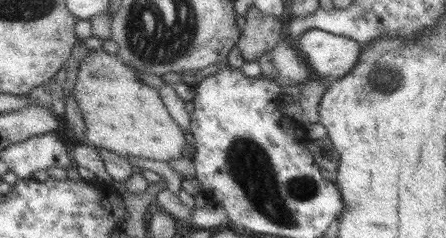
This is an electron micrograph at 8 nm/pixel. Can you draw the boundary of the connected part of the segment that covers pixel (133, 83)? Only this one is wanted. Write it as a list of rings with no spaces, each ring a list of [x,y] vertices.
[[[102,47],[90,50],[79,65],[77,80],[73,87],[79,111],[82,112],[82,117],[87,124],[86,140],[91,146],[116,152],[117,155],[124,157],[134,155],[134,157],[144,157],[144,159],[168,163],[183,157],[187,146],[185,131],[170,116],[158,92],[156,88],[143,83],[139,74],[120,61],[117,54],[105,52]]]

